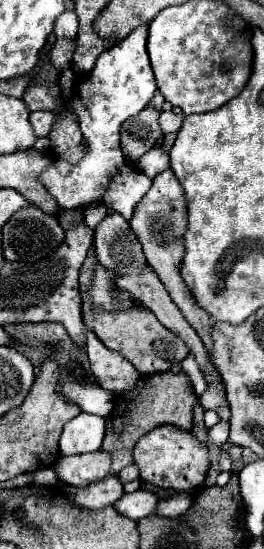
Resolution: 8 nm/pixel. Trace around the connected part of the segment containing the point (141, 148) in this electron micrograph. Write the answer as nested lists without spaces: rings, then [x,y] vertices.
[[[152,105],[144,107],[138,115],[130,117],[120,127],[120,147],[130,161],[138,161],[148,149],[152,149],[164,135],[158,125],[160,111]]]

